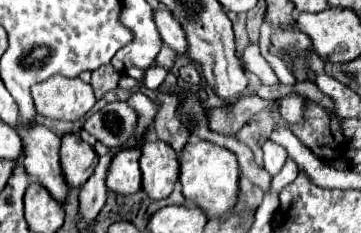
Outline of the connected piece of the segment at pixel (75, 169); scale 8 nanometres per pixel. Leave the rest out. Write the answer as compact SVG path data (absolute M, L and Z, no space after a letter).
M64 134L60 146L60 162L66 182L72 188L80 188L94 174L98 154L78 134Z

